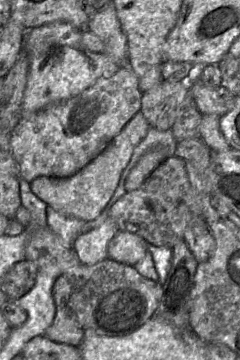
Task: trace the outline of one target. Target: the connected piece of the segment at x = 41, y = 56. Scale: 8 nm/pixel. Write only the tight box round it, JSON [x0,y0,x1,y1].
[20,21,120,116]

